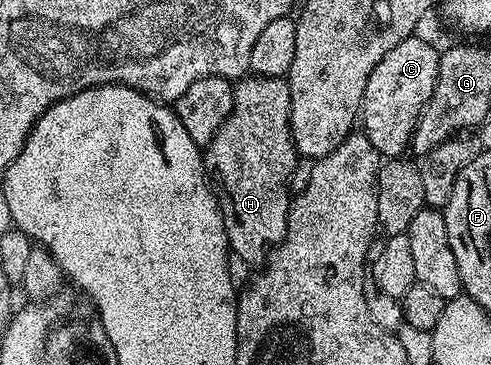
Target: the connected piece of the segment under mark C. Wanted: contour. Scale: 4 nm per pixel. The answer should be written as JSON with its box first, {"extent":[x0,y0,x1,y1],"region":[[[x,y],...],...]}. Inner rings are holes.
{"extent":[359,37,438,159],"region":[[[410,37],[399,41],[399,45],[395,45],[395,49],[388,51],[383,61],[375,65],[371,77],[367,77],[367,89],[363,93],[359,119],[362,124],[365,122],[363,133],[369,138],[377,154],[385,159],[404,156],[410,150],[417,118],[420,117],[437,84],[438,48],[433,48],[425,39],[417,38]]]}

